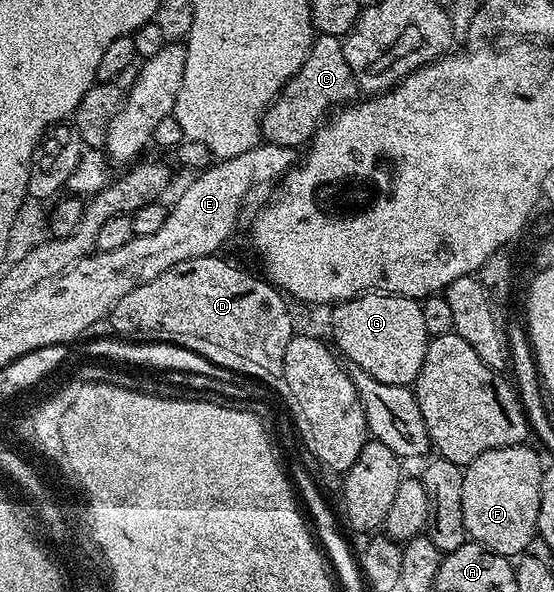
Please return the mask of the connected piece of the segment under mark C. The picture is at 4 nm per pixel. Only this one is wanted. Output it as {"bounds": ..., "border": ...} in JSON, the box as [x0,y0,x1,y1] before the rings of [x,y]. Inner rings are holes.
{"bounds":[261,34,359,148],"border":[[[318,34],[299,73],[287,81],[273,104],[263,113],[261,138],[271,145],[304,148],[334,109],[354,102],[358,95],[359,88],[351,73],[351,65],[347,65],[347,57],[343,57],[342,40],[335,35]]]}

